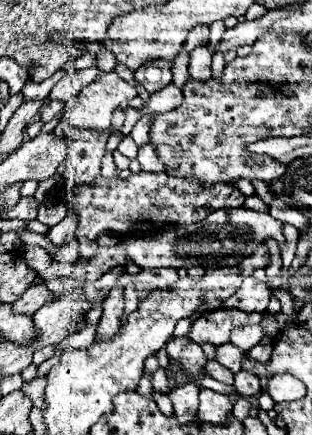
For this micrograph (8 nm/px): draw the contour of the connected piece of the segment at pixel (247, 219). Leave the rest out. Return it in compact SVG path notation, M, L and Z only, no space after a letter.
M235 208L235 210L215 210L211 212L203 222L191 224L191 226L181 226L173 232L167 234L153 234L149 238L133 238L133 240L123 240L117 242L115 246L105 246L95 252L93 258L79 258L71 264L61 264L49 256L49 252L41 246L23 246L23 258L31 268L37 270L39 278L43 278L43 284L49 284L55 278L61 280L79 280L81 284L85 282L95 282L101 278L109 268L115 266L125 266L127 256L139 266L139 268L191 268L191 266L203 266L203 268L215 268L215 266L235 266L239 262L239 254L233 254L231 250L241 250L243 246L251 244L263 244L265 240L275 238L279 246L285 246L285 236L283 236L283 224L273 218L267 212L255 212L247 208Z

